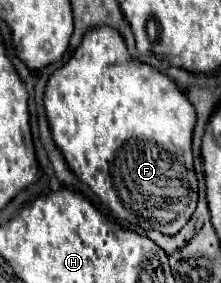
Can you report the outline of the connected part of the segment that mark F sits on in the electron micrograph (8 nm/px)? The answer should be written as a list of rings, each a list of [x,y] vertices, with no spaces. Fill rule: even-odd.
[[[94,26],[84,34],[68,64],[50,76],[44,92],[44,108],[52,138],[66,164],[94,190],[108,210],[144,230],[158,230],[168,236],[180,232],[198,200],[198,182],[190,150],[196,110],[174,80],[148,64],[132,60],[116,28]]]

